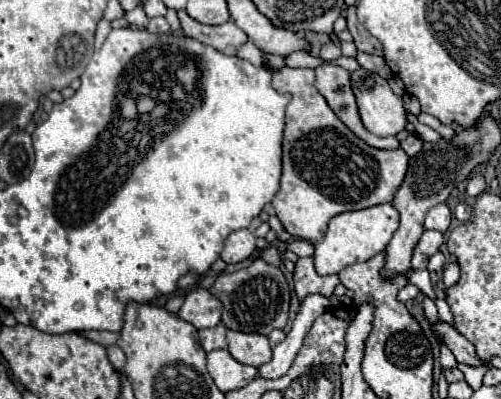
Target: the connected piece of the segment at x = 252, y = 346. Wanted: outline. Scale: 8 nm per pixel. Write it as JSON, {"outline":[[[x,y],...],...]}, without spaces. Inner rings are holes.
{"outline":[[[228,330],[226,340],[228,340],[228,352],[242,364],[258,368],[272,358],[268,338],[262,334],[244,334]]]}

